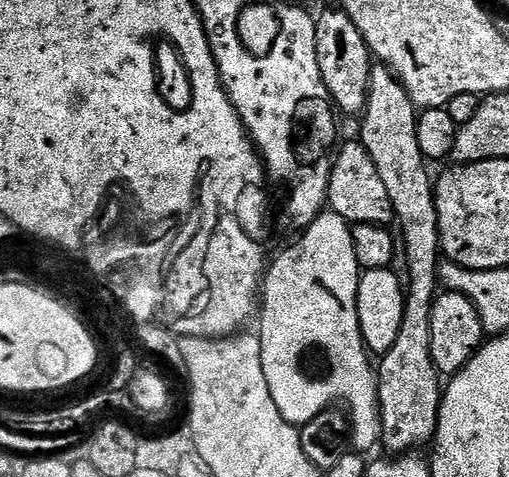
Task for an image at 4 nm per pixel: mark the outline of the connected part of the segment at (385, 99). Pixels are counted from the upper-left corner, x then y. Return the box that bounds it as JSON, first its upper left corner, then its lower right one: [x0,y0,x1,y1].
[361,66,443,454]

